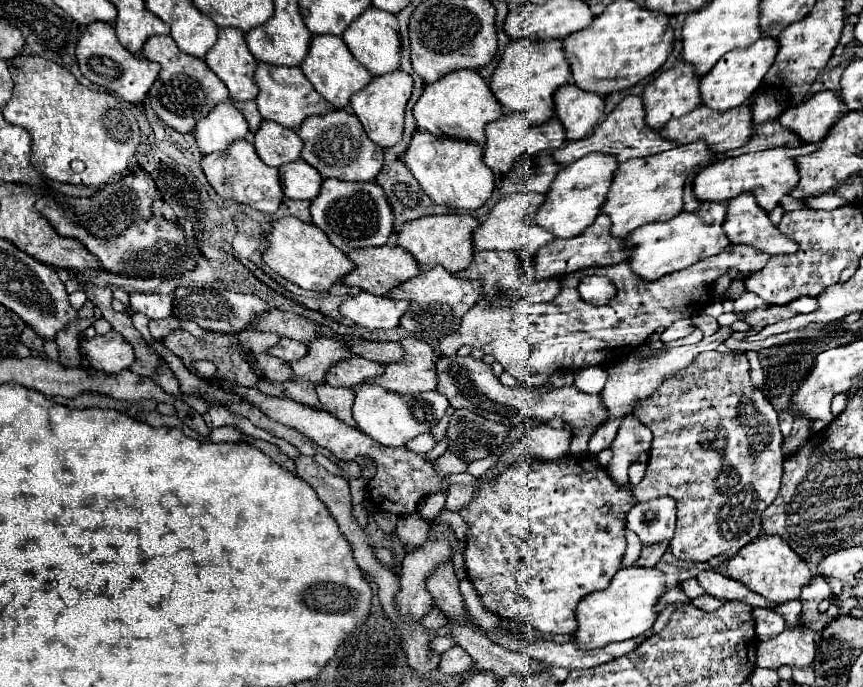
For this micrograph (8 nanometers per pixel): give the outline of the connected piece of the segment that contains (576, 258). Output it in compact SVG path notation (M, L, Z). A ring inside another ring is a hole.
M599 215L581 235L577 235L573 239L553 239L549 245L541 247L535 253L535 257L529 260L526 260L523 251L519 251L521 269L523 271L531 263L533 271L529 273L529 281L537 283L537 281L551 279L551 277L563 277L563 275L569 275L569 273L575 273L575 271L581 271L581 269L587 269L587 267L609 267L609 265L623 263L623 261L627 261L627 251L623 251L623 247L621 247L623 241L615 239L609 233L609 227L611 227L611 221L607 219L607 215Z

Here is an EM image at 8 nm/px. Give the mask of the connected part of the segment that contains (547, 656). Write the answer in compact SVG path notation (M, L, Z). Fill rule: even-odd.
M647 631L635 639L627 639L623 643L611 643L611 647L601 647L595 651L577 651L575 643L555 643L555 641L525 643L525 641L517 641L511 635L487 633L487 637L491 637L491 641L505 645L507 649L521 651L533 659L539 659L539 661L545 661L545 663L551 663L557 667L567 667L567 669L587 669L587 667L597 667L597 665L609 663L617 657L631 653L635 647L639 647L651 635L653 635L653 631Z

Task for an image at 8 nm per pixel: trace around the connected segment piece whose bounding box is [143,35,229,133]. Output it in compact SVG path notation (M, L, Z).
M155 35L147 39L143 45L143 55L149 61L155 61L161 65L159 79L153 83L149 95L151 95L151 107L155 113L171 127L183 133L191 133L195 123L207 115L217 103L229 99L229 91L223 85L223 81L207 67L203 59L197 59L193 55L187 55L175 47L175 41L167 35Z

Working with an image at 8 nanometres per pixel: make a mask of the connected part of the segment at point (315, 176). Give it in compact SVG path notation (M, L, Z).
M303 159L283 165L279 169L279 175L281 175L283 193L289 199L309 199L311 201L311 199L315 199L315 195L319 195L323 177L319 175L319 171L315 171Z

